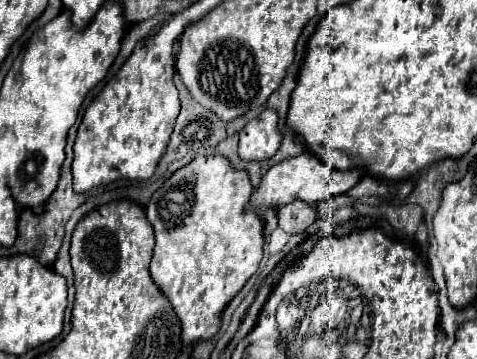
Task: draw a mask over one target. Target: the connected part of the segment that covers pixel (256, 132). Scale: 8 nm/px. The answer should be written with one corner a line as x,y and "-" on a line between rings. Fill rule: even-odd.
264,109
240,131
238,155
242,161
264,161
278,151
280,141
282,135
278,131
278,115
274,109

